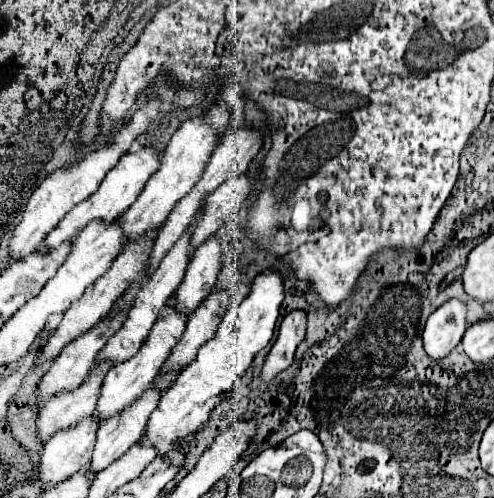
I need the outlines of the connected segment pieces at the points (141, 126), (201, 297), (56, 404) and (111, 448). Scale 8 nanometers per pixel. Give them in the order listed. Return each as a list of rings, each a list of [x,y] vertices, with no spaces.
[[[152,98],[144,108],[140,108],[140,110],[134,114],[134,118],[132,118],[132,122],[130,122],[128,126],[120,126],[120,128],[116,130],[116,136],[112,138],[110,144],[102,146],[102,148],[96,150],[96,152],[86,154],[84,160],[80,160],[76,166],[70,166],[70,168],[66,168],[66,170],[56,170],[54,174],[50,174],[50,176],[32,192],[32,196],[30,196],[30,200],[28,200],[28,204],[26,204],[24,216],[22,216],[20,224],[14,228],[12,238],[10,238],[10,242],[8,242],[8,262],[18,262],[20,258],[26,258],[28,254],[36,252],[38,246],[42,244],[42,240],[46,238],[46,234],[48,234],[52,228],[56,228],[58,222],[60,222],[76,204],[80,204],[82,200],[86,200],[90,194],[94,194],[94,192],[98,190],[98,186],[100,186],[100,182],[104,180],[106,172],[108,172],[110,168],[114,168],[116,162],[118,162],[124,154],[128,154],[132,142],[134,142],[142,132],[146,132],[148,124],[158,116],[158,112],[160,112],[158,108],[160,108],[160,100],[158,100],[158,98]]]
[[[216,238],[204,242],[192,262],[186,268],[184,280],[174,292],[174,310],[180,314],[192,314],[212,292],[216,284],[216,274],[220,270],[220,258],[222,258],[222,248]]]
[[[108,362],[100,364],[92,372],[92,376],[88,376],[80,384],[80,388],[68,394],[58,394],[52,400],[48,400],[44,408],[40,408],[38,420],[36,420],[36,428],[38,428],[36,434],[42,444],[48,442],[48,438],[52,438],[52,434],[56,434],[58,430],[72,428],[76,426],[76,422],[94,414],[102,380],[110,370],[108,366],[110,366]]]
[[[148,388],[130,408],[122,412],[120,418],[110,418],[104,422],[104,426],[100,426],[96,446],[88,464],[90,482],[96,480],[96,474],[100,470],[116,462],[116,458],[128,452],[128,448],[142,438],[146,430],[146,422],[152,410],[158,406],[158,400],[160,400],[160,394]]]

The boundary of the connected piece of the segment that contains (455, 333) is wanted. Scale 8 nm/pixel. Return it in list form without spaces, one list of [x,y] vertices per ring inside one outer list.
[[[460,300],[444,302],[424,326],[424,350],[432,360],[446,358],[466,332],[466,306]]]

